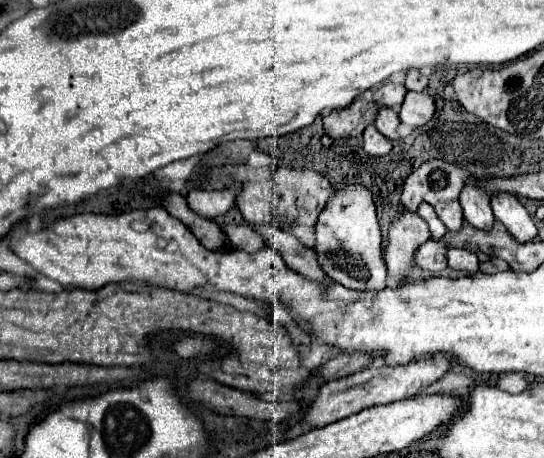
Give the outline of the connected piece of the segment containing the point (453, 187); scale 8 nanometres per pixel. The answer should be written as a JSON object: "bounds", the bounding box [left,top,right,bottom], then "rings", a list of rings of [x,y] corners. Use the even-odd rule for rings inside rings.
{"bounds":[402,161,470,231],"rings":[[[426,161],[422,167],[418,167],[412,175],[408,175],[408,179],[404,181],[404,189],[402,189],[402,205],[406,205],[410,211],[416,211],[420,203],[430,203],[438,217],[448,225],[448,229],[452,231],[460,231],[460,223],[462,223],[462,211],[460,211],[460,203],[458,203],[458,195],[466,183],[466,179],[470,177],[468,171],[464,171],[462,167],[444,163],[444,161]]]}

